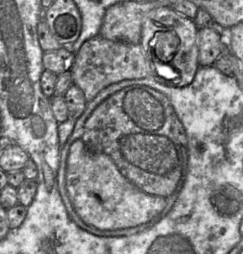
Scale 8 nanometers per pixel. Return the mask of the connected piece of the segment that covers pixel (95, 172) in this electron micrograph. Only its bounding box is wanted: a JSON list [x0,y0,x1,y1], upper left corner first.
[65,139,167,230]

